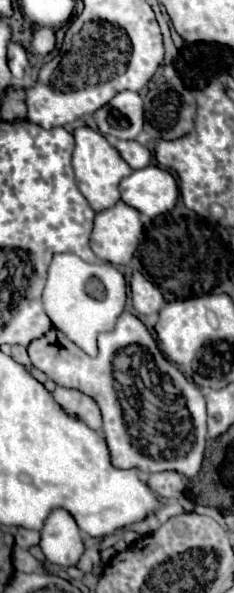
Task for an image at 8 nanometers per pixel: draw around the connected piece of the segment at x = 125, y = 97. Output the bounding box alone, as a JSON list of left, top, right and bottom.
[94,90,144,140]

